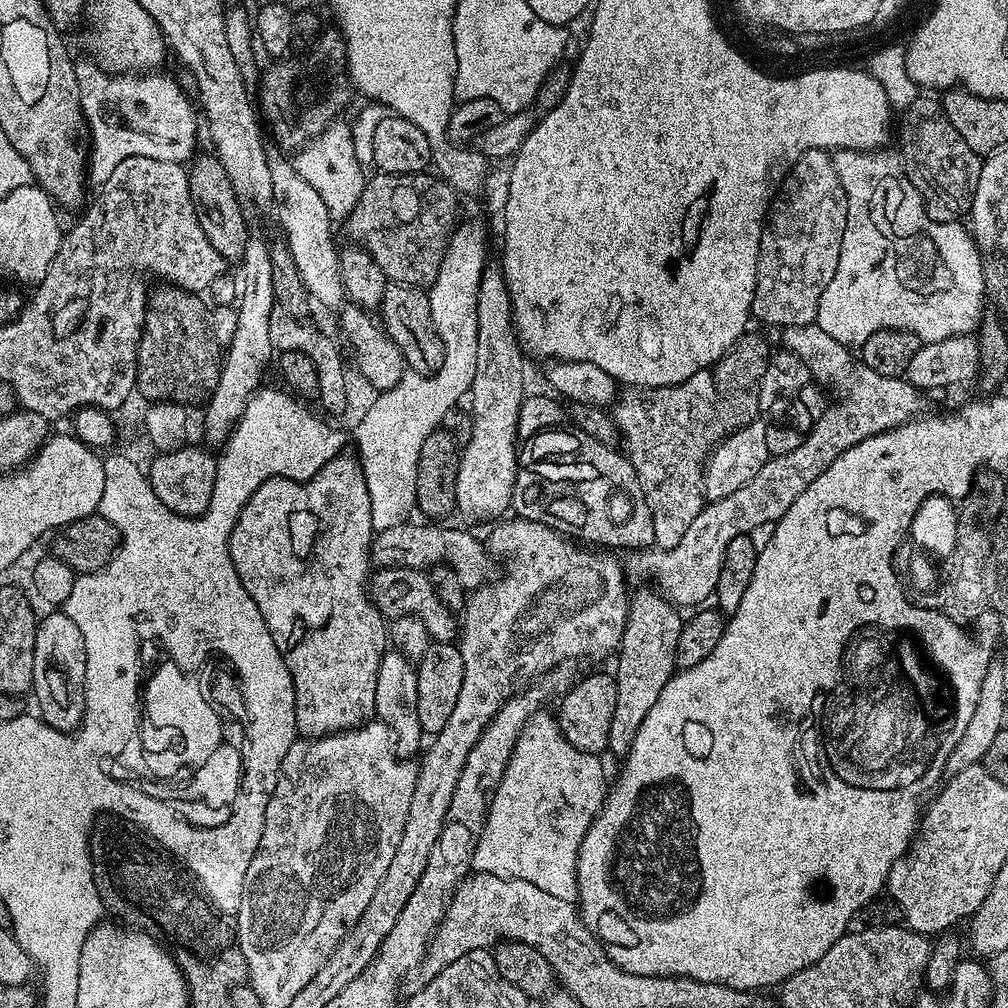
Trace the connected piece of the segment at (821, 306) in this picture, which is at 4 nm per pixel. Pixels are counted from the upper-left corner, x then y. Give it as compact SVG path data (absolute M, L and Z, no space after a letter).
M840 150L832 156L832 164L838 170L838 178L842 182L842 190L846 190L846 230L842 234L842 250L838 254L838 270L834 270L834 278L830 278L830 286L822 290L822 298L818 302L818 314L816 323L819 328L826 330L834 342L849 346L859 346L883 328L897 328L912 332L925 344L942 342L942 338L954 338L955 336L966 336L977 331L982 320L980 311L986 302L986 289L984 287L984 260L981 249L976 247L972 239L971 231L963 228L963 223L951 220L950 222L938 222L928 217L924 209L924 199L918 194L918 190L910 182L910 178L904 172L904 165L900 163L899 155L888 153L888 150L877 150L875 152L849 152Z

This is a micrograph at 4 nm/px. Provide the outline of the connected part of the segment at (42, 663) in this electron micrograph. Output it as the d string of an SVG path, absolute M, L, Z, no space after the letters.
M52 610L48 617L41 619L36 626L34 638L34 678L32 679L31 695L36 696L36 704L40 707L39 719L45 724L54 726L63 732L75 732L84 720L84 683L86 668L79 664L79 656L86 648L82 630L78 630L76 620L68 616L67 611Z

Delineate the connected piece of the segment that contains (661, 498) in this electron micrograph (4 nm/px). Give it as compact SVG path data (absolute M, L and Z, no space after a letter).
M711 371L699 372L690 378L686 378L686 382L675 384L669 388L633 388L631 386L623 389L622 395L611 405L610 415L620 428L622 437L622 448L629 460L632 461L632 468L636 471L636 477L640 483L642 494L646 498L646 506L650 506L650 518L654 522L654 538L656 539L655 547L657 549L673 548L678 546L678 542L682 542L682 534L686 534L686 530L690 526L690 522L694 522L694 518L698 518L698 514L704 509L706 503L704 498L704 466L712 451L730 431L730 421L723 408L720 407L720 399L714 390L714 378Z

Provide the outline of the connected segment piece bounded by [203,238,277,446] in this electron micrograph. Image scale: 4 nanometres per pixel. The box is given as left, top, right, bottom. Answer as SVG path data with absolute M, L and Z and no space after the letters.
M256 238L249 239L248 245L246 246L246 250L244 251L244 259L242 261L242 267L244 267L244 284L242 280L242 287L238 292L238 303L235 305L235 310L237 312L237 329L234 332L233 341L230 342L226 351L222 356L222 363L220 365L220 377L218 378L218 386L212 391L212 395L208 397L206 401L206 407L203 409L204 412L204 436L209 440L207 443L209 445L217 444L217 446L223 445L225 441L227 441L228 437L232 434L232 429L235 428L236 424L240 420L240 415L244 413L244 407L248 405L248 399L251 398L253 392L257 391L261 387L262 381L260 379L264 376L264 367L268 364L268 359L271 358L272 352L274 356L274 346L270 342L270 318L272 317L274 311L274 305L277 303L276 296L274 292L274 281L273 275L271 273L271 262L270 262L270 254L268 253L268 243L267 239L256 240Z

